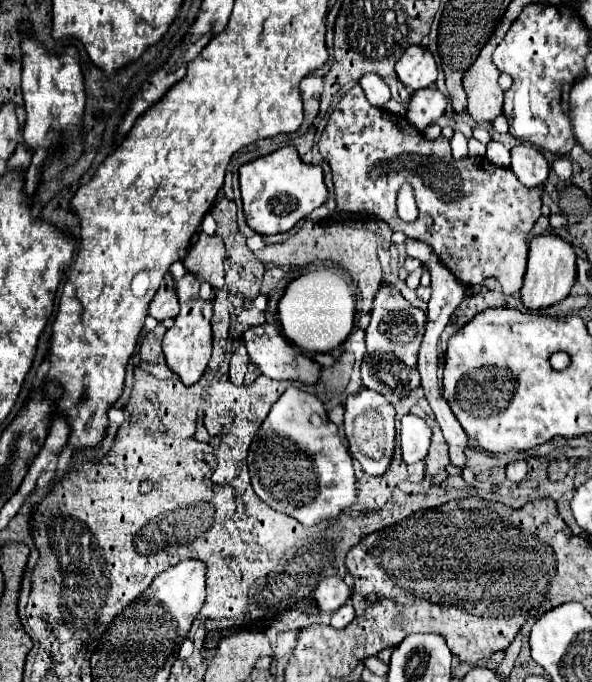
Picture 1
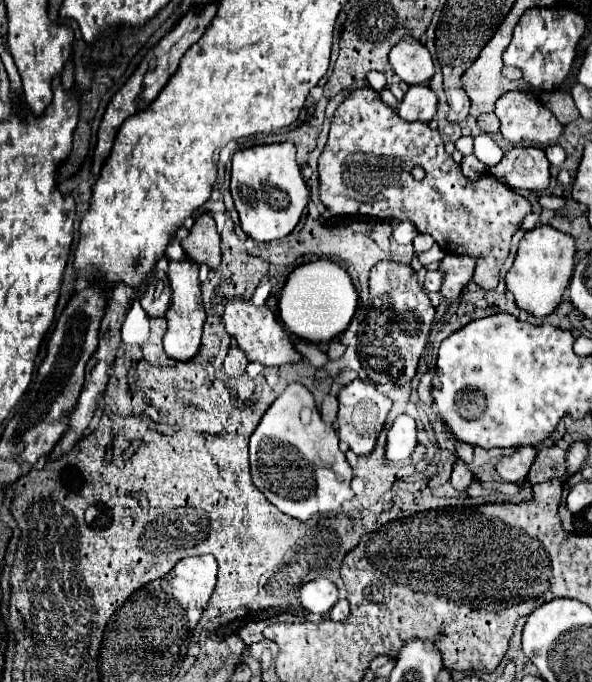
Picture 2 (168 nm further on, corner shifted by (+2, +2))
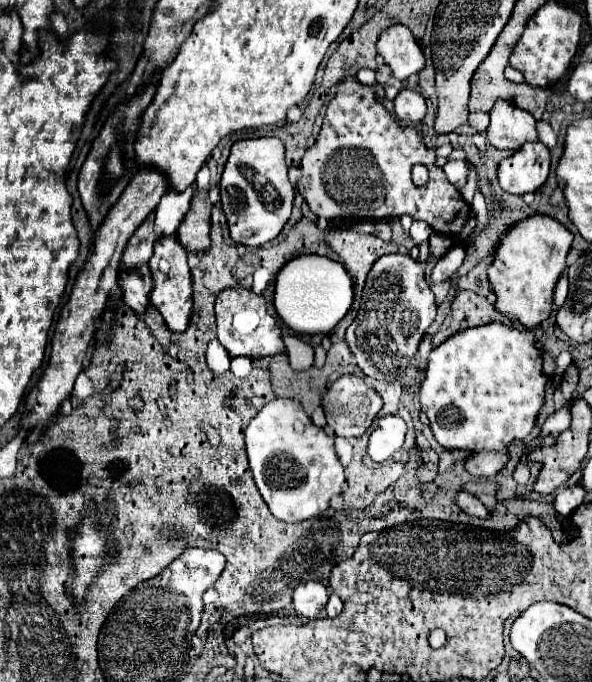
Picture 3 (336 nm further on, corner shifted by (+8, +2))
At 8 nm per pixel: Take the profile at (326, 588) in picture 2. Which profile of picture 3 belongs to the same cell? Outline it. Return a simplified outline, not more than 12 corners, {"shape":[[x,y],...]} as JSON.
{"shape":[[321,582],[299,584],[293,592],[297,614],[317,618],[327,604]]}

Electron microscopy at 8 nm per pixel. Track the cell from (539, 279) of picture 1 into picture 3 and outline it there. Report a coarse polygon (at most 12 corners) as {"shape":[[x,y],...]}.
{"shape":[[513,222],[487,278],[495,310],[527,330],[551,314],[573,234]]}

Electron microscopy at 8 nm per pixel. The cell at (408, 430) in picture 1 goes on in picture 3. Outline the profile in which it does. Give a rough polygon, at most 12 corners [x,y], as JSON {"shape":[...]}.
{"shape":[[381,416],[369,434],[367,452],[383,462],[405,440],[399,416]]}

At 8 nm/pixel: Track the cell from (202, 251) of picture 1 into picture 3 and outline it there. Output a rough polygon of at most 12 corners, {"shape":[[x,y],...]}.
{"shape":[[193,186],[191,208],[177,228],[187,252],[209,248],[211,200]]}

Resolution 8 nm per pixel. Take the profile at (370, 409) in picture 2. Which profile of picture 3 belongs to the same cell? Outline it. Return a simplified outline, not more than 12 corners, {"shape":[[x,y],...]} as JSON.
{"shape":[[341,376],[321,404],[343,438],[365,434],[383,408],[361,376]]}

